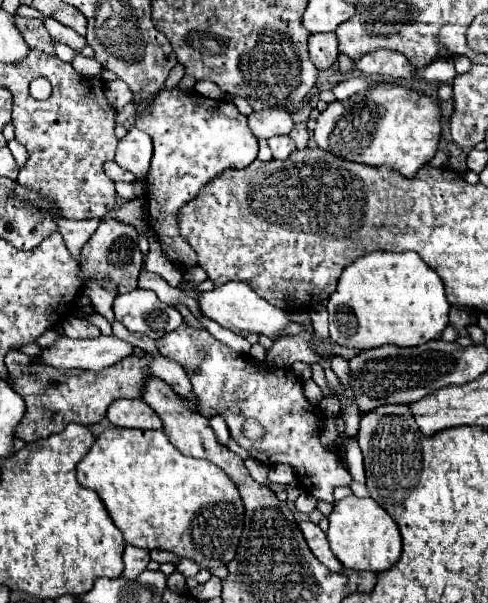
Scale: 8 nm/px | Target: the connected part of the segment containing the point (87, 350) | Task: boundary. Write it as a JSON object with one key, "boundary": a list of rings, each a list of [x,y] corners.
{"boundary":[[[60,335],[54,345],[42,349],[40,359],[56,369],[106,369],[126,355],[132,355],[132,345],[110,335],[96,339],[70,339]]]}

